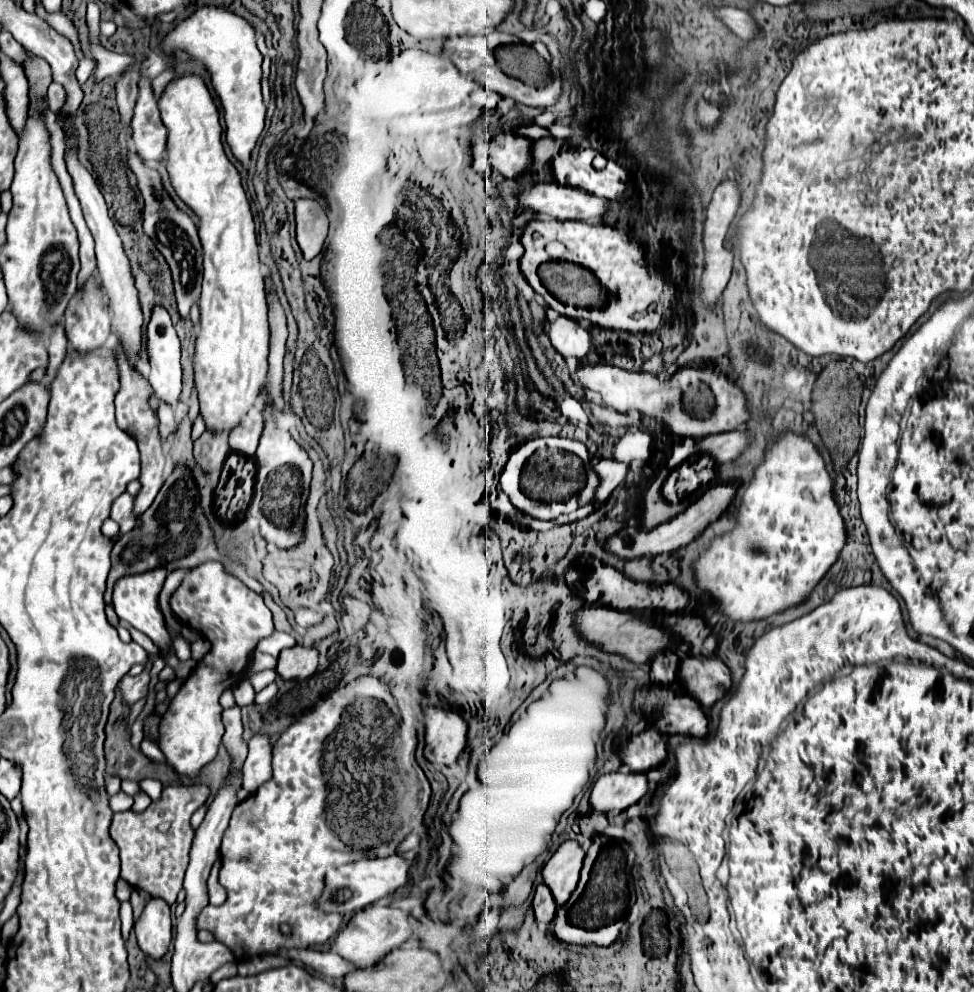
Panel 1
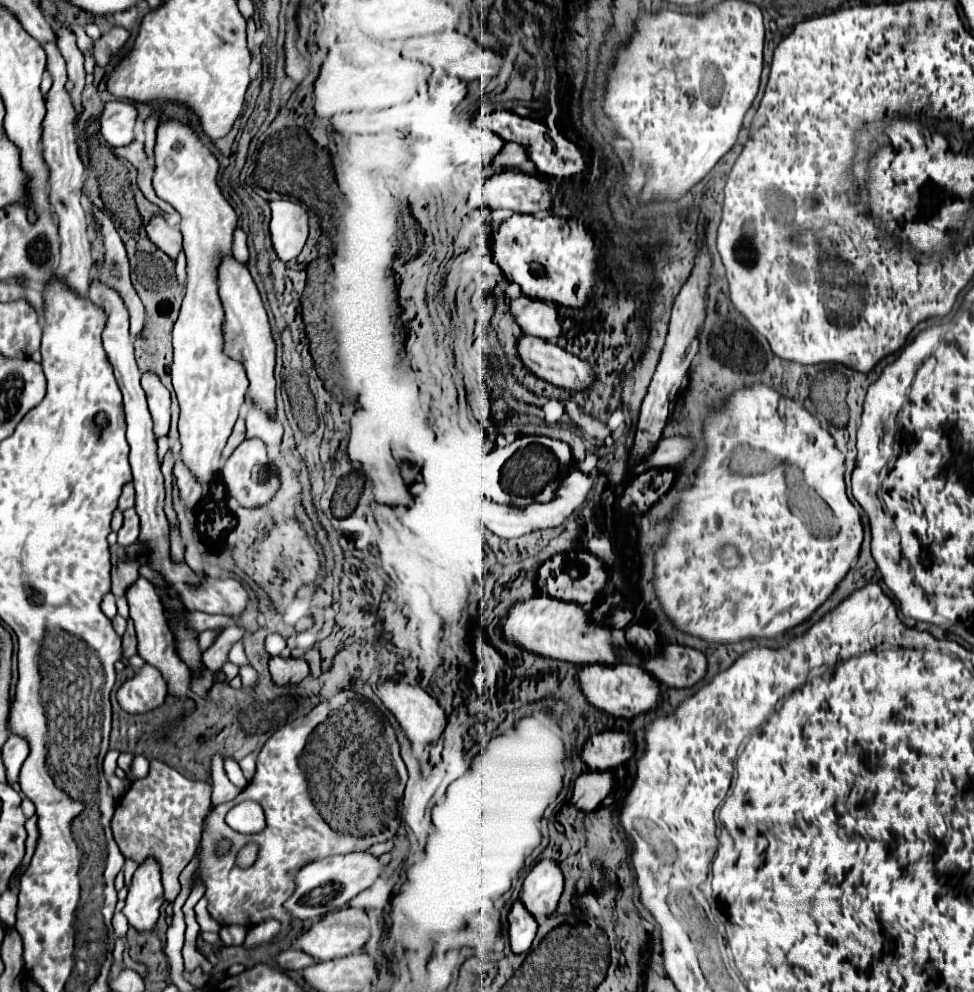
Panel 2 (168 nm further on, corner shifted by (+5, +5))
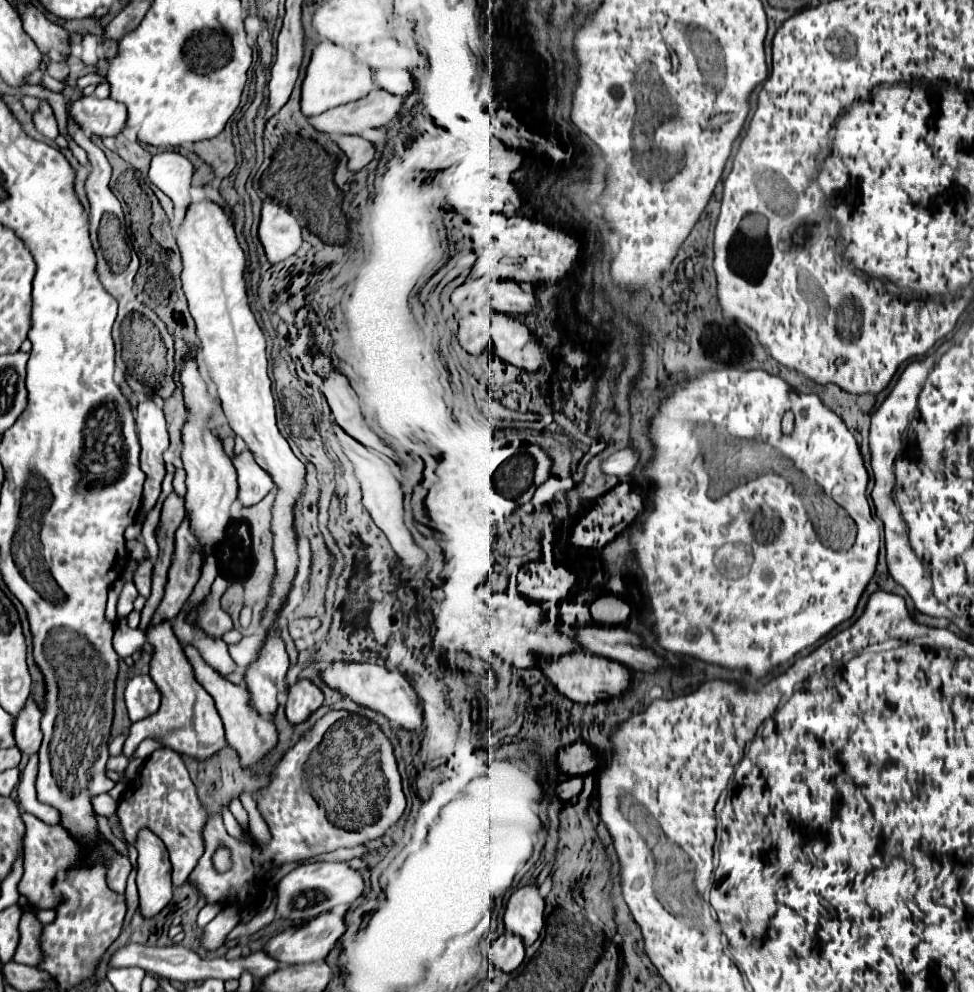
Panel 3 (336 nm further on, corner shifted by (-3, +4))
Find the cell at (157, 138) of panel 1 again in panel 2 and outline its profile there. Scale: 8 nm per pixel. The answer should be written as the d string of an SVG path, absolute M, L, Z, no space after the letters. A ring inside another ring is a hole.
M107 102L101 114L101 134L111 146L129 146L135 140L137 108L131 102Z

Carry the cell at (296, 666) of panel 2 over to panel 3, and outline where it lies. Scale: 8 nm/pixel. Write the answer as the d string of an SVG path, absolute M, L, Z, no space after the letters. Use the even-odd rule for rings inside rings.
M297 681L289 687L289 699L287 699L287 719L291 725L299 725L309 719L311 713L315 713L323 705L323 693L319 687L315 687L311 681Z

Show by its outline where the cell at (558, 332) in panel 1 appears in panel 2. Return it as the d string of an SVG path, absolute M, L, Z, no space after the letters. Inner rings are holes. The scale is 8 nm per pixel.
M527 296L509 300L509 304L517 324L525 334L543 338L547 342L557 342L563 336L557 304L531 300Z

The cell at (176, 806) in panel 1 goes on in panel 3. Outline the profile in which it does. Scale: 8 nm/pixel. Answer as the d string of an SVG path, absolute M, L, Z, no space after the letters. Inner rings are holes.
M159 747L153 751L139 775L127 783L125 793L121 795L117 815L121 819L121 827L125 839L135 843L137 831L149 827L157 837L165 843L169 851L169 861L173 869L173 885L183 885L185 879L195 869L199 857L203 855L203 827L205 827L205 809L197 799L195 787L189 779L185 763L179 753L173 753L167 747Z

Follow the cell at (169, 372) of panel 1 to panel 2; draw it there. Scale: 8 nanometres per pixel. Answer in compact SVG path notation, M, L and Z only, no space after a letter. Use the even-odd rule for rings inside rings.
M145 372L141 384L145 394L149 396L149 410L153 414L155 434L157 438L161 438L169 432L171 424L171 392L163 386L161 378L155 372Z

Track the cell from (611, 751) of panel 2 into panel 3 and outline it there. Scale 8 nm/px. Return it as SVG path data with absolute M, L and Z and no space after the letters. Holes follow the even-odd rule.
M575 741L573 745L559 749L557 765L565 775L575 777L597 769L599 759L593 755L593 749L589 745L585 745L583 741Z

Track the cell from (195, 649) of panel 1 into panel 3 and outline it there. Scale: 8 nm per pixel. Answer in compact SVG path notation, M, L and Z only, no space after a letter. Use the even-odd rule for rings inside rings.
M219 575L213 585L209 595L201 601L199 609L197 609L197 623L209 631L209 635L223 635L225 631L229 631L233 627L231 617L221 609L219 605L219 597L223 595L223 591L227 589L227 581Z

